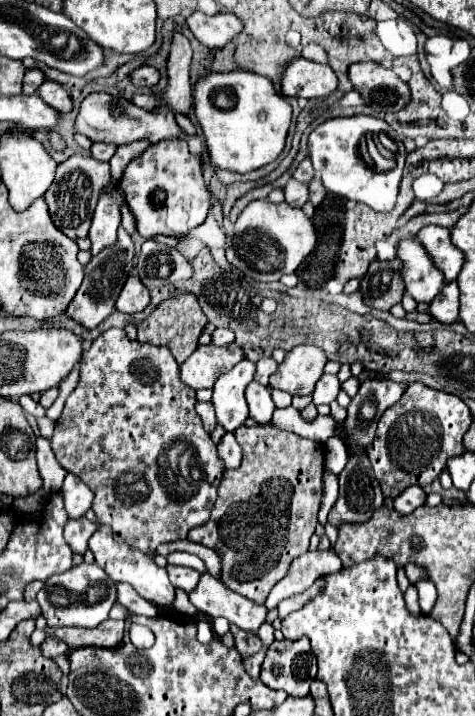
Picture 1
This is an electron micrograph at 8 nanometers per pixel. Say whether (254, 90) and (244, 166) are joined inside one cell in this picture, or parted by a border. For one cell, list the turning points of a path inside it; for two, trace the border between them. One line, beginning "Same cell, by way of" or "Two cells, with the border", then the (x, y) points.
Same cell, by way of (244, 127)

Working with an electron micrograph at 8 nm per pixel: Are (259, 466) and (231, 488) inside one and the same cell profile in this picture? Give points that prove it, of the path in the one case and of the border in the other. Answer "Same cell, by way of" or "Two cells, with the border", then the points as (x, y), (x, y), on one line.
Same cell, by way of (246, 482)

